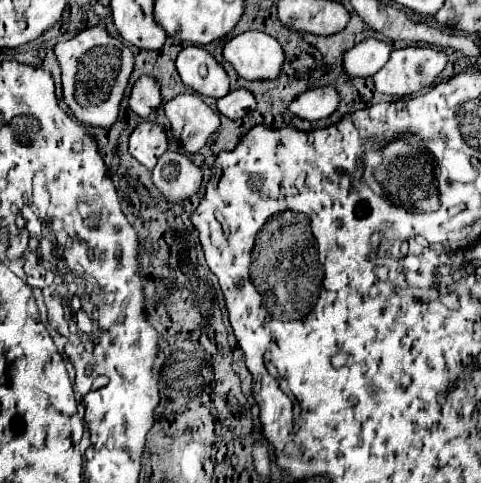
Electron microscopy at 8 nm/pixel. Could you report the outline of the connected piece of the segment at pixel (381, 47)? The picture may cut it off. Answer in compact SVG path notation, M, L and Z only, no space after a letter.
M364 40L344 54L342 66L350 78L372 78L388 62L388 56L390 46L386 42Z

